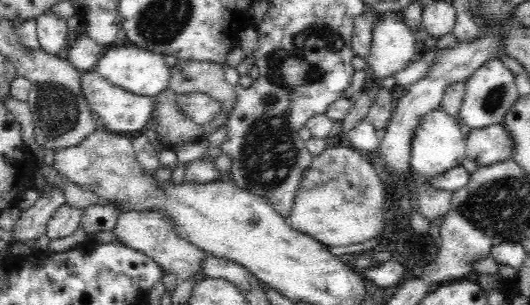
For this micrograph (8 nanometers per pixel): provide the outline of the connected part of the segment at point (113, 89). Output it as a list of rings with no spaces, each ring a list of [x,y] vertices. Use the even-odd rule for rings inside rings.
[[[94,68],[81,73],[80,92],[82,92],[82,96],[88,102],[88,106],[90,106],[93,113],[97,113],[100,116],[99,125],[104,130],[134,135],[136,132],[145,131],[146,127],[151,123],[154,109],[151,97],[139,96],[112,85],[103,77],[100,77]]]

